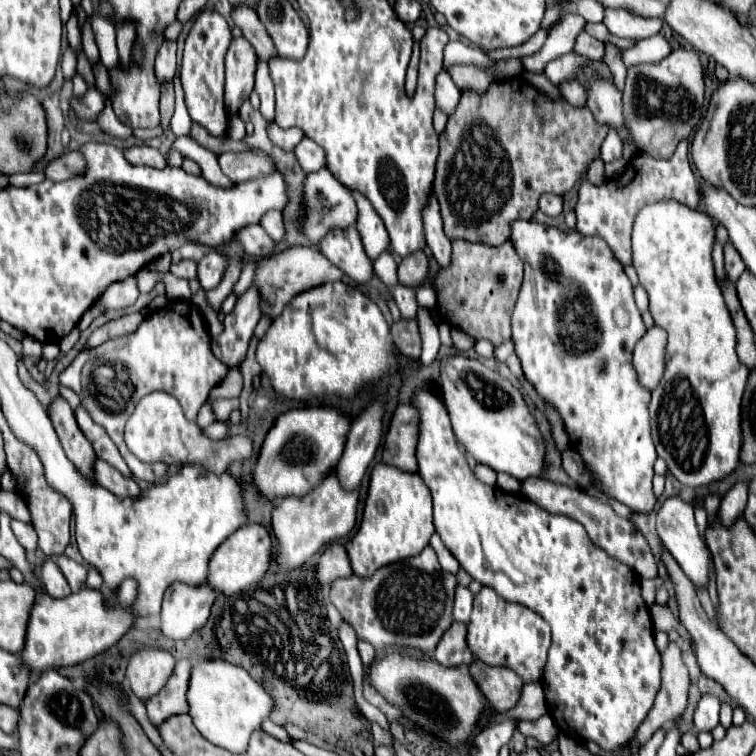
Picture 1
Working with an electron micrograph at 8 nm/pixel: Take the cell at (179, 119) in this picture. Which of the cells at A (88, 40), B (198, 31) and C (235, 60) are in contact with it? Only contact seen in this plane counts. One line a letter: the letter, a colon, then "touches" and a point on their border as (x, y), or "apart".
A: apart
B: touches (184, 97)
C: apart

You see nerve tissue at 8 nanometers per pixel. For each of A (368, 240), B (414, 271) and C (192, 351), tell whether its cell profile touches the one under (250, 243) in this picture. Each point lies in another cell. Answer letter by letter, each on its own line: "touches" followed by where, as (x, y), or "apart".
A: apart
B: apart
C: apart

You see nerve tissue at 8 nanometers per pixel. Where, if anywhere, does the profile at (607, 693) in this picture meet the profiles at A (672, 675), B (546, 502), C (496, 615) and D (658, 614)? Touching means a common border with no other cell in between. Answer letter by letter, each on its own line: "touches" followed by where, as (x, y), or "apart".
A: touches (655, 695)
B: touches (586, 533)
C: touches (532, 611)
D: touches (651, 618)

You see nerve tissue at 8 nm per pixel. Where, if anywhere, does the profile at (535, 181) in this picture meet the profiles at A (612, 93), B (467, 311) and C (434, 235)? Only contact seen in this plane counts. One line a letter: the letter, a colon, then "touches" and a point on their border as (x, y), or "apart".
A: touches (595, 119)
B: touches (480, 241)
C: touches (441, 217)

